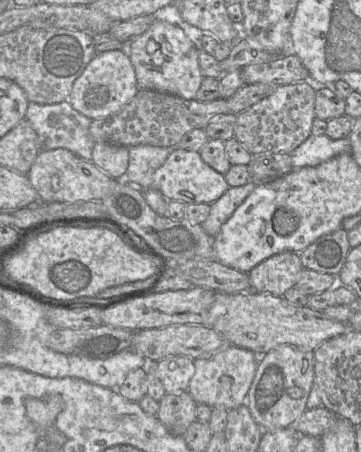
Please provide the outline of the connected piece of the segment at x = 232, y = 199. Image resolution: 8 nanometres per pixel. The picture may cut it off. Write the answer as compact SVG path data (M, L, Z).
M251 181L239 187L229 186L228 190L217 201L210 204L210 213L201 224L205 232L211 237L215 237L221 226L230 218L256 186Z

